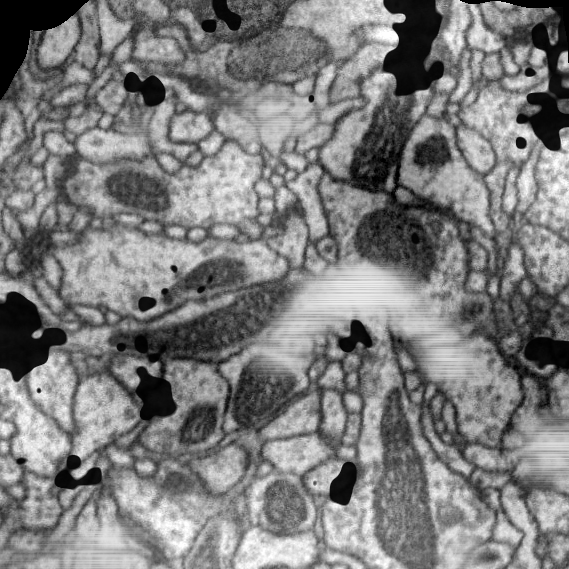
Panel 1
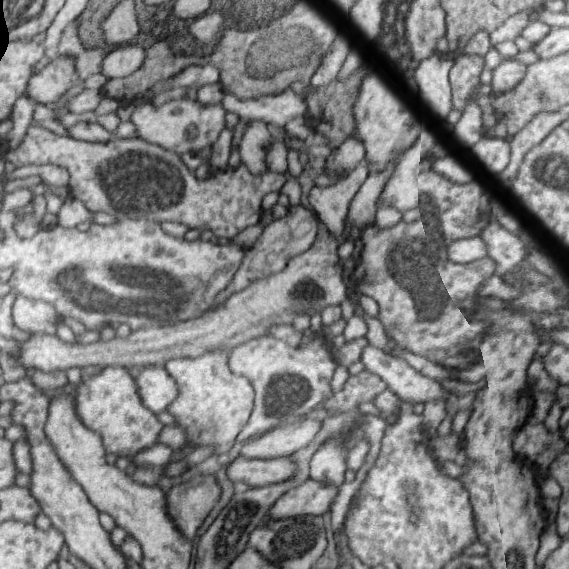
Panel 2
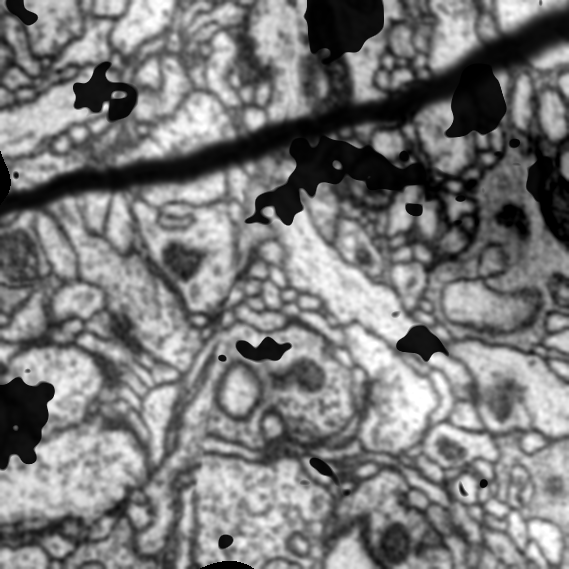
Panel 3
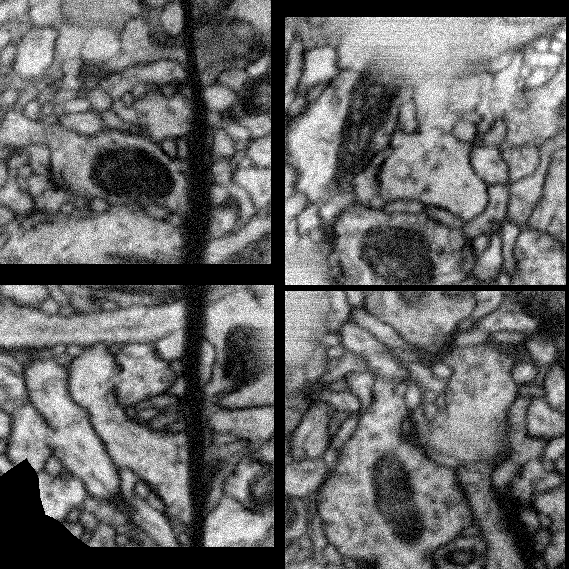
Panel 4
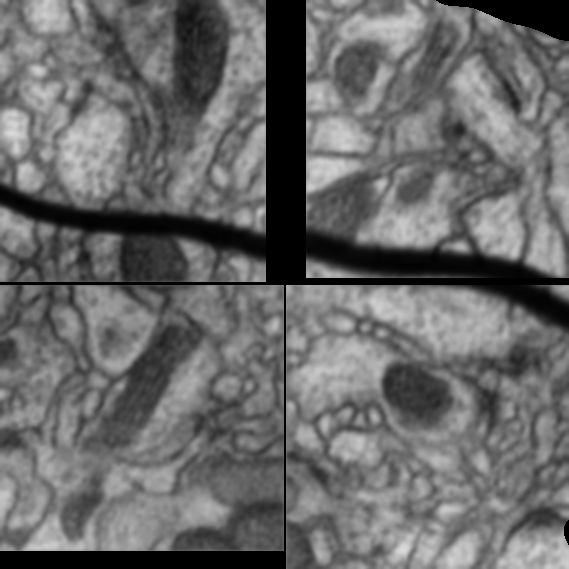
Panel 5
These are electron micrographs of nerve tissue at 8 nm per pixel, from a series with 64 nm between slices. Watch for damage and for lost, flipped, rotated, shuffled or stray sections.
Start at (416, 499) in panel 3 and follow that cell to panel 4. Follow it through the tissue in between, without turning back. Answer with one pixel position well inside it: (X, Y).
(522, 160)

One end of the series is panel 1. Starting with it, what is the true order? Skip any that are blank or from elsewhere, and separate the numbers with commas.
1, 5, 4, 2, 3

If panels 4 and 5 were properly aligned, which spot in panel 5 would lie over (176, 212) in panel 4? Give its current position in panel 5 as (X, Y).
(392, 347)

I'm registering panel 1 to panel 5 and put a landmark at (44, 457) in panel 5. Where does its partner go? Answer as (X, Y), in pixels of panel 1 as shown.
(473, 28)

